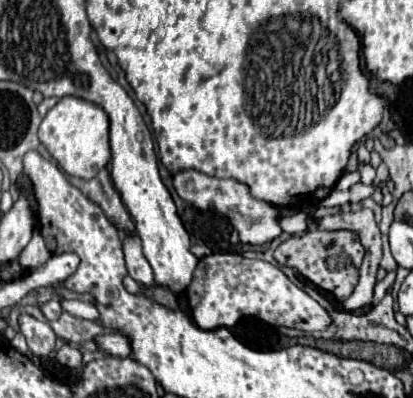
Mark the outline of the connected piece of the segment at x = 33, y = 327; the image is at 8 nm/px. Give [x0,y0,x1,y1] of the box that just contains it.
[19,314,57,356]

